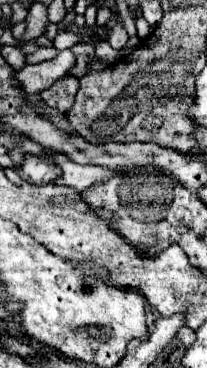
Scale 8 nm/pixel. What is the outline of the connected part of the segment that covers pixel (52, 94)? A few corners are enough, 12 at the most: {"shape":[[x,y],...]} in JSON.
{"shape":[[62,77],[40,99],[66,113],[76,97],[78,79]]}

